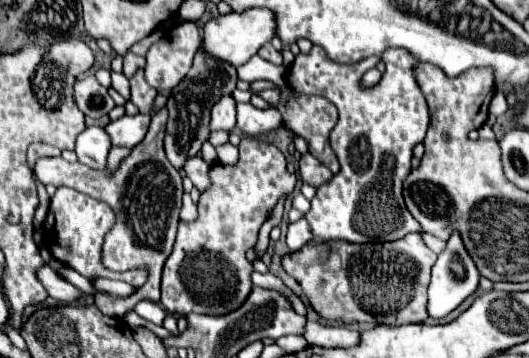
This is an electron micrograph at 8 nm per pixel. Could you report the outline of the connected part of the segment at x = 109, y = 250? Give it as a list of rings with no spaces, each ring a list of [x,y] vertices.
[[[162,107],[160,111],[156,111],[152,115],[152,123],[150,123],[150,129],[144,137],[142,143],[138,143],[130,155],[122,161],[120,169],[114,173],[114,175],[106,175],[104,171],[94,171],[82,163],[68,163],[64,161],[62,157],[42,157],[36,161],[34,169],[36,169],[36,177],[42,185],[54,185],[54,187],[70,187],[70,189],[76,189],[80,193],[86,193],[98,201],[104,201],[108,203],[114,211],[116,211],[116,225],[114,229],[106,235],[104,239],[104,265],[108,269],[114,269],[114,271],[126,271],[126,269],[136,269],[138,265],[140,267],[148,267],[150,271],[150,279],[134,289],[132,295],[128,297],[118,297],[118,295],[112,295],[112,293],[106,293],[106,291],[100,291],[96,293],[98,295],[98,301],[96,307],[106,313],[106,315],[112,315],[112,317],[124,317],[138,301],[142,299],[150,299],[154,303],[160,301],[160,275],[162,275],[162,267],[164,267],[164,261],[168,259],[170,251],[172,251],[172,245],[174,245],[174,237],[176,237],[176,225],[178,225],[178,213],[180,213],[180,205],[182,205],[182,177],[180,173],[170,165],[170,161],[166,159],[164,155],[164,147],[162,147],[162,139],[164,139],[164,127],[166,127],[166,119],[168,119],[168,111],[166,107]]]

